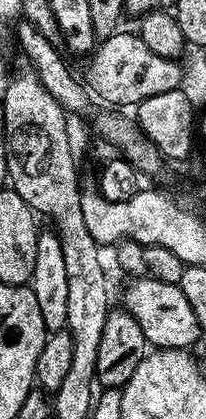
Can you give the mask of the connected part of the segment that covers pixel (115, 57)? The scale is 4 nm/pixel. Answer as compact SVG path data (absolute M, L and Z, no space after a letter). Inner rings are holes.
M117 32L102 39L90 55L91 63L87 66L85 82L96 99L99 97L101 101L108 102L106 105L111 108L137 108L145 100L149 100L149 96L173 92L184 85L183 70L176 59L157 56L157 52L151 51L138 33L123 33Z

